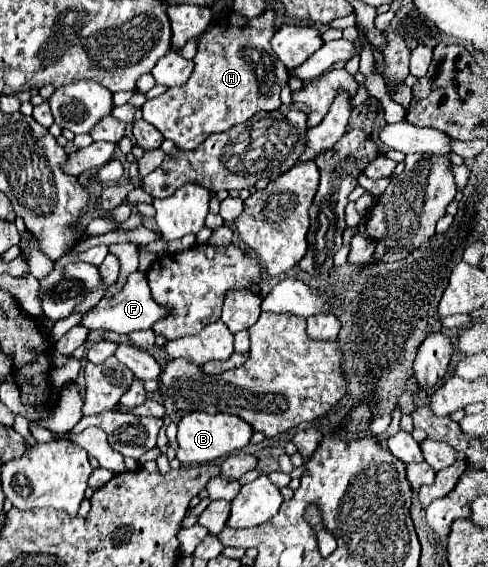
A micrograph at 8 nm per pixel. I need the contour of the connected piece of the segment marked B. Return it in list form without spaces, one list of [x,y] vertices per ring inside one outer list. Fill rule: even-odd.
[[[190,412],[184,414],[178,422],[178,452],[176,458],[182,462],[182,466],[194,466],[194,464],[206,464],[218,458],[228,456],[234,450],[244,448],[250,442],[252,426],[244,422],[242,418],[234,414],[206,414],[206,412]]]

